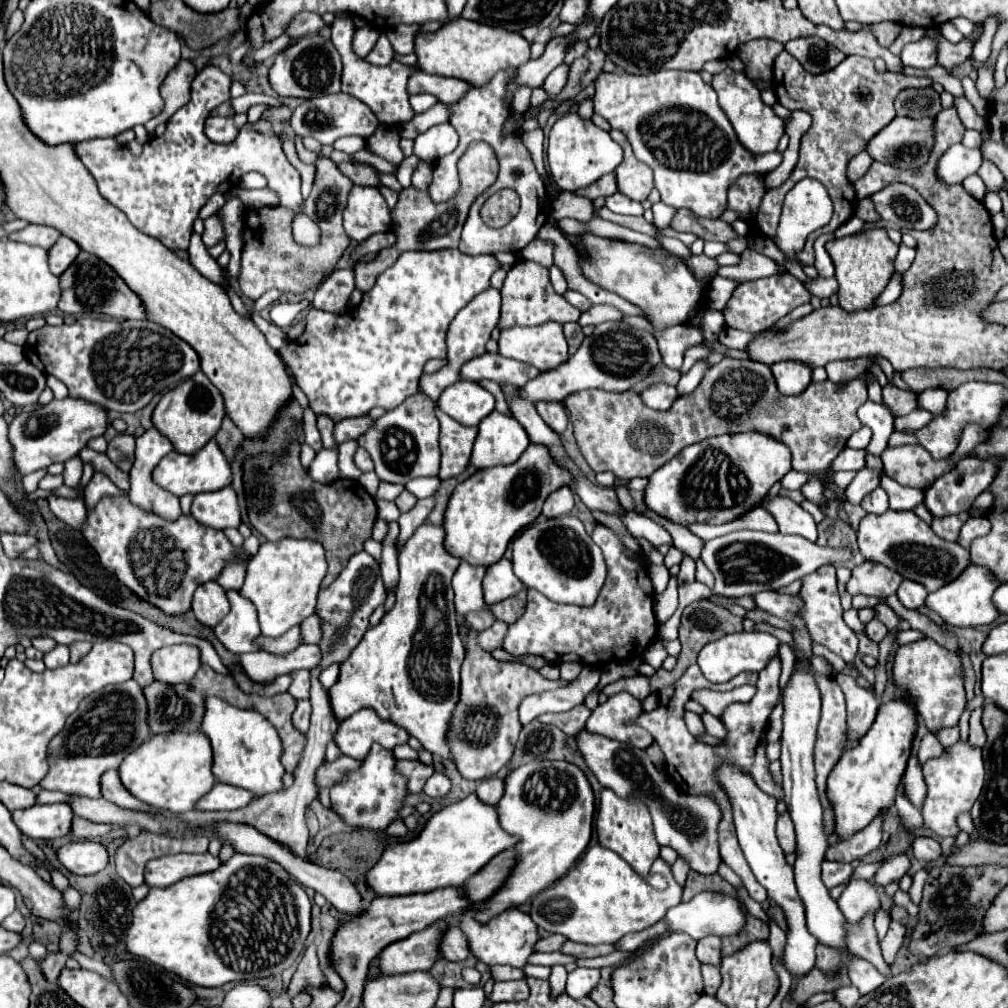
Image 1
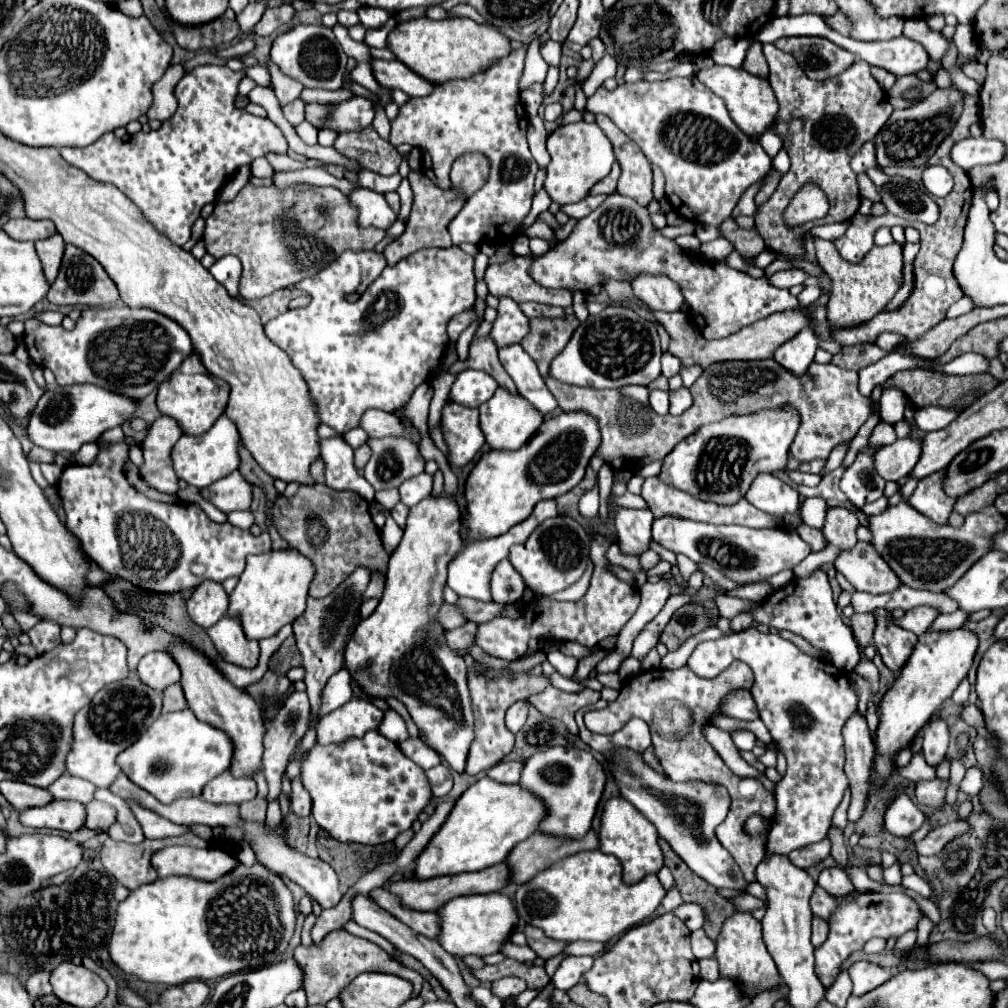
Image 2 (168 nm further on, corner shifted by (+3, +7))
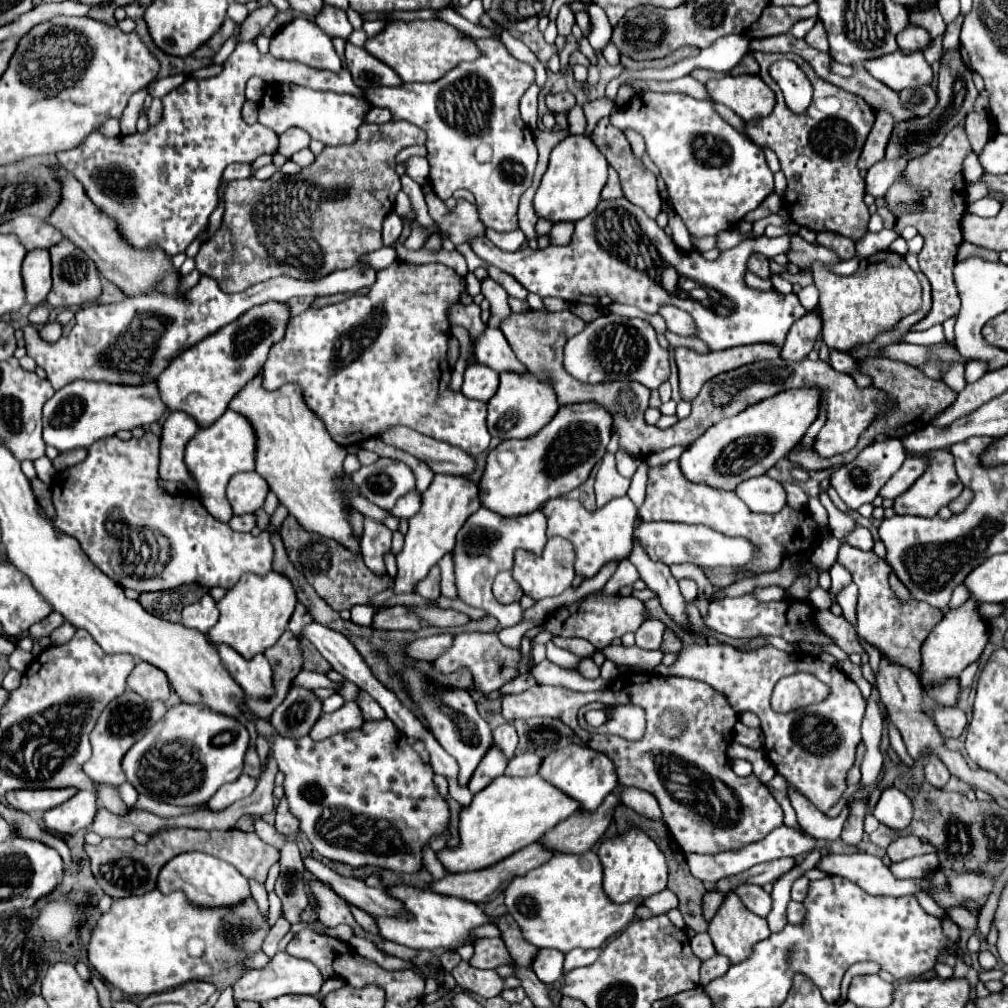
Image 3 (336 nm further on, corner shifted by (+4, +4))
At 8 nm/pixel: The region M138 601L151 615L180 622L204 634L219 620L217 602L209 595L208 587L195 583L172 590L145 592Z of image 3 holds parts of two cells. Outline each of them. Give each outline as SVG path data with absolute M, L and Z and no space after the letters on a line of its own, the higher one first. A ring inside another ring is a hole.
M198 584L180 585L176 589L145 592L140 595L139 603L151 615L171 621L181 621L181 611L187 604L195 603L208 593L208 587Z
M209 592L195 603L190 603L181 611L180 623L188 629L196 629L201 633L208 633L209 629L219 620L217 602Z

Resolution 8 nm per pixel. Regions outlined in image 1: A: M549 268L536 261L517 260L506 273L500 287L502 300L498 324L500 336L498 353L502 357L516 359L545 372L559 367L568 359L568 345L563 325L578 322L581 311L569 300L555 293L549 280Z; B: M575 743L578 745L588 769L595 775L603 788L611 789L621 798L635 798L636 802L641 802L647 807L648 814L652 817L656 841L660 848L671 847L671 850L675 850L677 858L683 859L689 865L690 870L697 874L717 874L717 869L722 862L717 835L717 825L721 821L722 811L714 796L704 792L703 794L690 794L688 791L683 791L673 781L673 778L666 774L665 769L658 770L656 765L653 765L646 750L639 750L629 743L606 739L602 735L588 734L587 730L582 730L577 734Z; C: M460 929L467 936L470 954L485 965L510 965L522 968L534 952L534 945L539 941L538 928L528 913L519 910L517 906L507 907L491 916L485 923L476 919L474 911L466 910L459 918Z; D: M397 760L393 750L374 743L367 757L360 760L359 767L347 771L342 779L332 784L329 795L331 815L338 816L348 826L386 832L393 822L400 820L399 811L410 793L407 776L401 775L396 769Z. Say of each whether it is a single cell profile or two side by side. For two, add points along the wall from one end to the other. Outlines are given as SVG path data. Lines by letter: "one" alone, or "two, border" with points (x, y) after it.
A: two, border (562, 325), (559, 322), (549, 320), (531, 325), (513, 325), (504, 327), (501, 330)
B: one
C: one
D: one

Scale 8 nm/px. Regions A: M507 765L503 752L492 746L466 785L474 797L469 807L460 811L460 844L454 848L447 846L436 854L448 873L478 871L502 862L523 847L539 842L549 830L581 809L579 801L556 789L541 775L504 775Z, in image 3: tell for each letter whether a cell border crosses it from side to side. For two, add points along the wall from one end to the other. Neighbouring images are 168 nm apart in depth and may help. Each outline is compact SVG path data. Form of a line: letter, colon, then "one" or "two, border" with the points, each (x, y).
A: two, border (503, 774), (497, 776), (474, 796)

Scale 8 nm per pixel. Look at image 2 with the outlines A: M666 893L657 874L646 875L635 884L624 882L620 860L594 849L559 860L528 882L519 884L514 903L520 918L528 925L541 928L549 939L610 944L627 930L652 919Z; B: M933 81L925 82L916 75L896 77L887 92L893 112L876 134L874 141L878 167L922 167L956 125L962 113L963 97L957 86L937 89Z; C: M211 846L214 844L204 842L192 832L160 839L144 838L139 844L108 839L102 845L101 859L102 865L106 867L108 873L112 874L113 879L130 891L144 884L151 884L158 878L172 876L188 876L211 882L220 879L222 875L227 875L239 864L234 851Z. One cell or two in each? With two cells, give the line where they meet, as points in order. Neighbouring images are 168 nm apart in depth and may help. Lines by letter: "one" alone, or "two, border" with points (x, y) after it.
A: one
B: two, border (937, 89), (909, 107), (893, 109)
C: two, border (210, 847), (173, 844), (157, 850), (150, 857), (149, 863), (158, 877)

